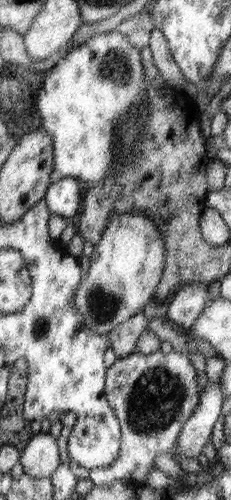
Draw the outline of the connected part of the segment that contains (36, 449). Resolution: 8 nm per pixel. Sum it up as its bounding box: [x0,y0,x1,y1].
[20,433,61,478]

